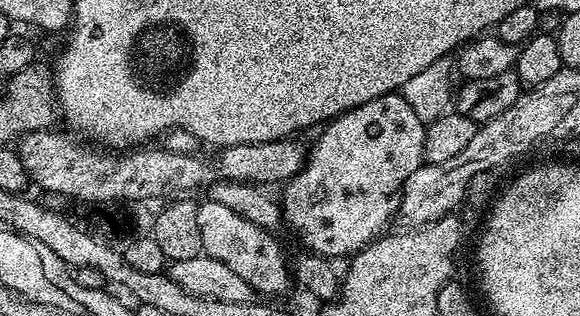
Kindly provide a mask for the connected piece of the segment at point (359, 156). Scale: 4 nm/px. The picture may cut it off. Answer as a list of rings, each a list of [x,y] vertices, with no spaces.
[[[397,92],[395,94],[384,94],[382,97],[370,100],[358,108],[346,111],[345,114],[338,115],[337,118],[333,118],[331,122],[327,123],[327,125],[319,131],[319,133],[321,132],[320,139],[318,139],[313,146],[310,146],[310,149],[307,151],[302,176],[290,178],[286,183],[287,193],[289,190],[294,197],[304,198],[304,242],[308,245],[306,247],[311,253],[323,255],[324,258],[329,260],[337,260],[336,258],[344,257],[344,259],[347,259],[349,256],[357,254],[359,250],[365,250],[370,243],[376,241],[377,238],[381,237],[381,235],[389,229],[388,221],[390,221],[391,218],[395,219],[397,217],[400,209],[400,193],[404,190],[404,185],[410,176],[410,172],[414,172],[425,163],[425,129],[426,123],[414,114],[414,109],[406,102],[402,94]]]

